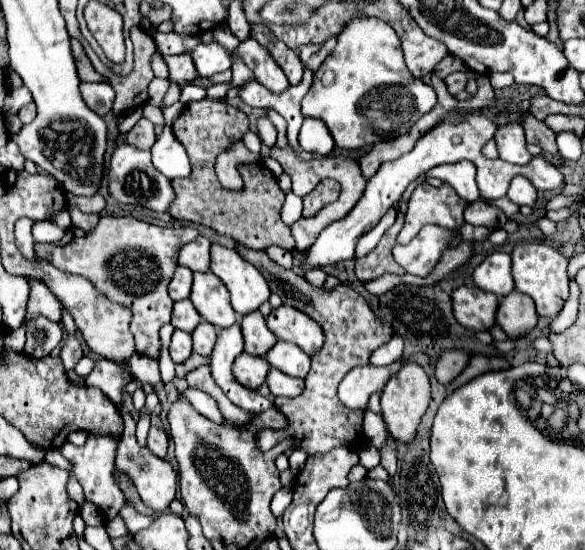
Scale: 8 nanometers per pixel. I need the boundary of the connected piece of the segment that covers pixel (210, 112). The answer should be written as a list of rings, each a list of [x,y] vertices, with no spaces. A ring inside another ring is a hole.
[[[204,98],[188,102],[172,128],[174,136],[182,142],[182,146],[190,156],[192,174],[188,178],[172,180],[176,198],[172,200],[168,212],[178,220],[188,220],[194,224],[208,226],[218,234],[232,238],[238,244],[248,246],[252,250],[266,250],[272,244],[278,244],[286,250],[294,250],[296,244],[292,240],[290,228],[280,220],[284,192],[280,190],[276,178],[264,164],[246,164],[238,168],[244,180],[242,190],[226,190],[220,186],[216,178],[214,172],[216,154],[220,154],[228,144],[242,140],[244,132],[248,130],[246,114],[224,100]]]

